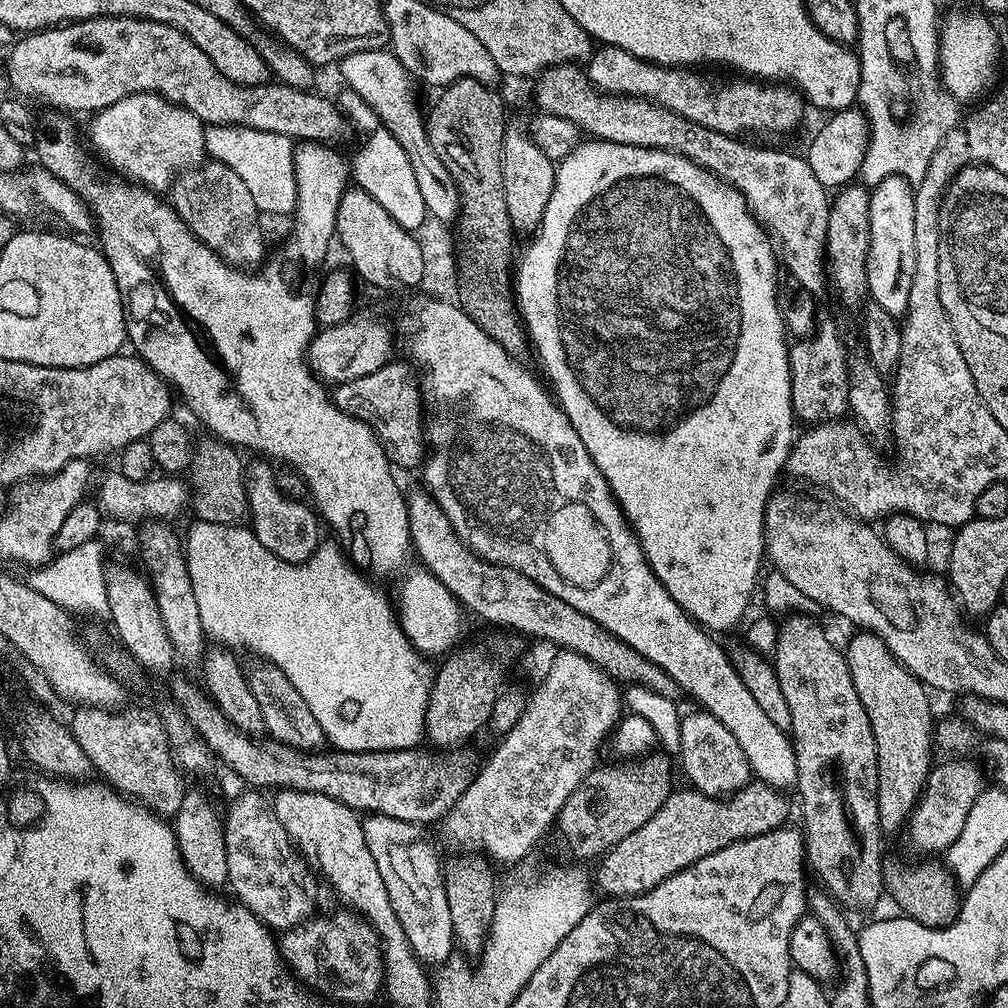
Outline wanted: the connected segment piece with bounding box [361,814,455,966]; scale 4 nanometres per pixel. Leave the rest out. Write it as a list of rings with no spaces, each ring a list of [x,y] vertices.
[[[367,815],[361,824],[366,846],[373,855],[378,874],[390,895],[391,909],[402,925],[408,944],[421,963],[438,966],[451,959],[455,936],[446,899],[443,865],[425,833],[427,831],[421,825],[402,822],[388,815]]]

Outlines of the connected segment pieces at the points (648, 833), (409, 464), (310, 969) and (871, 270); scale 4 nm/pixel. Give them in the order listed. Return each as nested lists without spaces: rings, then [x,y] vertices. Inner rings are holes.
[[[753,779],[745,788],[733,792],[727,798],[718,796],[707,796],[696,791],[691,786],[684,786],[684,789],[674,790],[662,802],[658,814],[646,822],[646,826],[638,826],[634,834],[622,838],[610,851],[599,857],[595,865],[594,884],[597,889],[601,888],[608,898],[623,898],[626,896],[641,896],[644,892],[654,890],[666,878],[670,878],[678,870],[706,858],[706,854],[714,854],[714,850],[722,850],[722,846],[730,846],[739,840],[745,840],[758,834],[766,834],[775,828],[785,827],[788,816],[788,800],[783,791],[765,784],[763,780]]]
[[[386,363],[382,370],[366,374],[366,378],[354,378],[349,384],[335,385],[330,399],[336,407],[370,428],[379,438],[389,464],[397,469],[419,469],[426,455],[426,424],[422,416],[420,420],[422,388],[417,373],[407,363],[396,363]]]
[[[339,910],[332,916],[316,914],[305,920],[300,927],[287,929],[279,937],[278,951],[280,959],[288,965],[289,972],[299,983],[337,1005],[368,1004],[376,995],[381,995],[384,982],[384,949],[380,947],[380,938],[371,924],[351,910]]]
[[[891,176],[882,182],[874,185],[870,192],[870,246],[868,248],[868,294],[870,300],[886,310],[887,314],[895,318],[903,317],[904,313],[908,310],[908,303],[910,302],[910,286],[914,283],[914,202],[916,201],[916,193],[913,185],[909,184],[907,180],[901,176]]]

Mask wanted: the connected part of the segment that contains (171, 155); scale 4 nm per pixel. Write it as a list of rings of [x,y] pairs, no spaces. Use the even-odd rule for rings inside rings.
[[[139,92],[130,94],[111,106],[103,109],[104,124],[92,124],[88,128],[87,143],[92,143],[91,151],[97,157],[101,156],[110,167],[116,172],[121,172],[125,181],[139,185],[143,189],[151,190],[157,194],[171,189],[173,180],[181,172],[191,172],[203,165],[206,160],[204,150],[204,130],[205,125],[190,110],[182,106],[172,104],[169,100],[163,100],[160,96],[155,96],[153,92]]]

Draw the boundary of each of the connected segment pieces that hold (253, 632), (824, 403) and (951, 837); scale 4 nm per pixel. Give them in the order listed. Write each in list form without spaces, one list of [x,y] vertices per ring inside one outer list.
[[[199,521],[194,524],[188,532],[188,540],[186,536],[182,545],[190,572],[190,582],[194,582],[194,598],[198,598],[198,614],[202,614],[204,634],[209,641],[219,642],[232,650],[244,647],[253,648],[260,655],[257,657],[261,661],[278,666],[278,670],[282,670],[282,674],[286,674],[286,678],[294,682],[294,690],[298,690],[298,694],[306,698],[306,706],[310,706],[314,718],[318,718],[318,726],[322,726],[327,743],[333,749],[341,752],[402,750],[417,747],[425,739],[424,719],[428,709],[428,696],[432,693],[432,685],[424,684],[424,676],[420,676],[420,664],[412,660],[411,642],[388,644],[388,632],[364,632],[364,612],[356,612],[356,580],[352,580],[353,565],[339,547],[320,546],[308,561],[291,564],[280,561],[270,550],[266,550],[251,527],[235,524],[220,525],[208,521]]]
[[[823,317],[817,321],[812,335],[795,341],[789,347],[792,410],[799,421],[814,426],[841,419],[849,413],[848,354],[840,354],[844,348],[835,320]]]
[[[950,758],[946,764],[937,763],[929,772],[924,793],[902,829],[904,844],[916,855],[913,857],[935,857],[932,856],[935,852],[947,853],[948,847],[958,842],[958,834],[962,834],[962,826],[966,826],[966,818],[970,815],[970,806],[974,806],[974,802],[986,791],[985,769],[968,759],[972,758]]]

